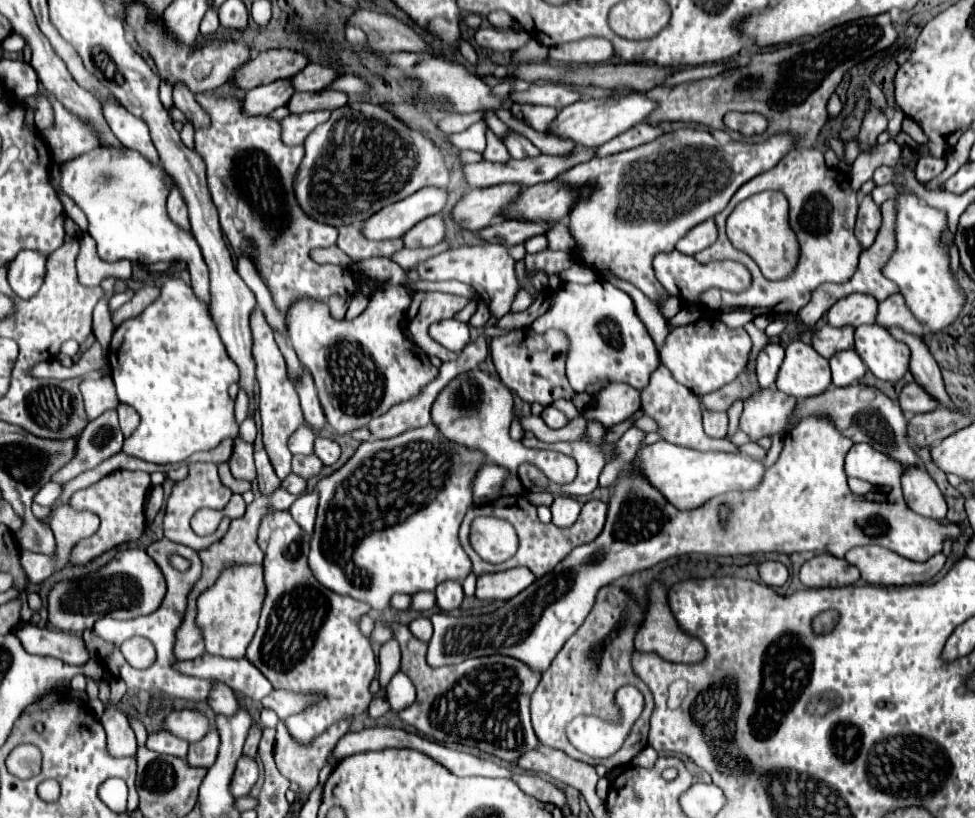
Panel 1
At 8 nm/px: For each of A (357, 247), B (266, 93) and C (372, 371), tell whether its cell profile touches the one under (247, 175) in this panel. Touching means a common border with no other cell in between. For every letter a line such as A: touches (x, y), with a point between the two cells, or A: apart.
A: touches (337, 235)
B: touches (250, 114)
C: touches (308, 297)

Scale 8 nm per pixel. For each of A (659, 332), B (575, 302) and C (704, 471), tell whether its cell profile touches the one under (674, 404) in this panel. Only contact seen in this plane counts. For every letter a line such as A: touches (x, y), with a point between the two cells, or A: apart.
A: apart
B: touches (649, 377)
C: touches (692, 448)

